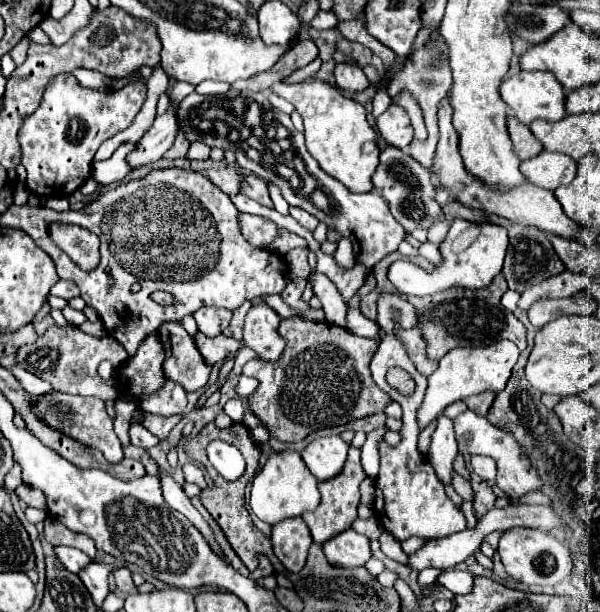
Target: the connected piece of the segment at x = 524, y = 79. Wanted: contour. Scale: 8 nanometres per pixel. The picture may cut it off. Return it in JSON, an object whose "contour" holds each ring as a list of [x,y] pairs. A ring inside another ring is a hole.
{"contour":[[[520,71],[500,85],[500,95],[510,109],[510,115],[514,115],[524,125],[530,125],[534,119],[560,121],[566,115],[562,85],[548,71]]]}

